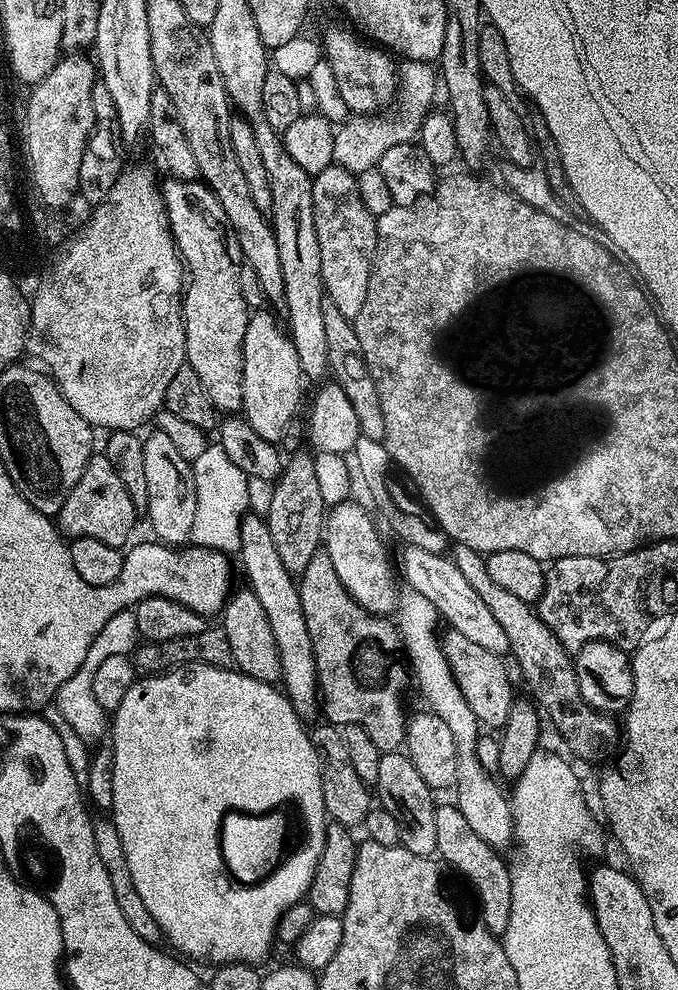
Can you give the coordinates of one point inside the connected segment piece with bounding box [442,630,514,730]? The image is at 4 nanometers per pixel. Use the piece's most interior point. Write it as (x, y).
(478, 672)

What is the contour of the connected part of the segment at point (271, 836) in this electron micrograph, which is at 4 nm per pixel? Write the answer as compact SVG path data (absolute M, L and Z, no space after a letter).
M231 808L226 812L220 812L220 820L216 820L216 852L220 852L220 864L224 864L224 876L232 876L232 884L236 884L236 888L264 888L264 884L268 884L268 880L272 880L272 875L280 872L280 868L276 868L276 850L278 850L278 846L282 848L282 844L280 844L282 828L284 828L284 814L276 810L254 812L251 808Z

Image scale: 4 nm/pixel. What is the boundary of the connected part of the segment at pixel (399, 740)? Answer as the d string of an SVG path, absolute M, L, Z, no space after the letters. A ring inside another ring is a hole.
M319 551L310 558L310 566L299 577L300 601L302 614L306 614L306 630L310 630L310 642L314 650L316 663L316 683L322 697L322 712L327 723L335 726L357 724L370 734L370 742L378 746L381 754L385 752L399 752L404 748L404 687L410 684L410 676L406 671L403 659L396 657L396 651L401 651L399 631L391 619L375 616L366 611L338 582L338 573L334 571L334 562L330 562L330 554Z

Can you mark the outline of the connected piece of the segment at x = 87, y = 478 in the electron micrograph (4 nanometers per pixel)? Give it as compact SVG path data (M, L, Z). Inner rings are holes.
M94 454L89 458L78 486L70 490L70 498L66 498L62 506L58 524L69 537L98 538L98 542L106 542L106 546L123 549L133 539L131 536L136 528L136 519L136 507L126 486L122 486L122 478L118 478L114 466L110 466L104 455Z

